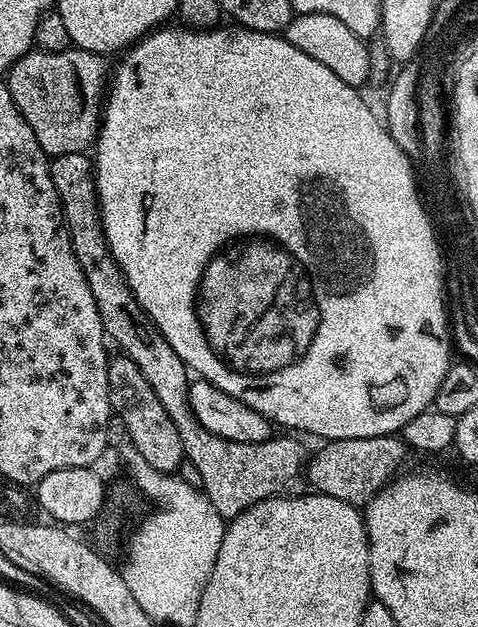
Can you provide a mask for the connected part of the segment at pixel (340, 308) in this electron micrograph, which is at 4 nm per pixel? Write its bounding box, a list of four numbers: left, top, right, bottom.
[93,24,451,440]

